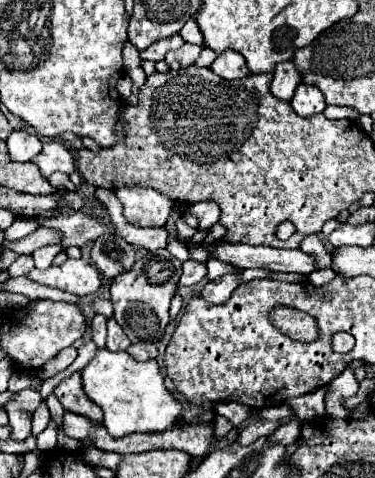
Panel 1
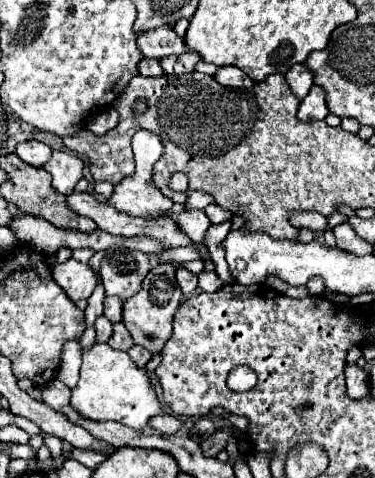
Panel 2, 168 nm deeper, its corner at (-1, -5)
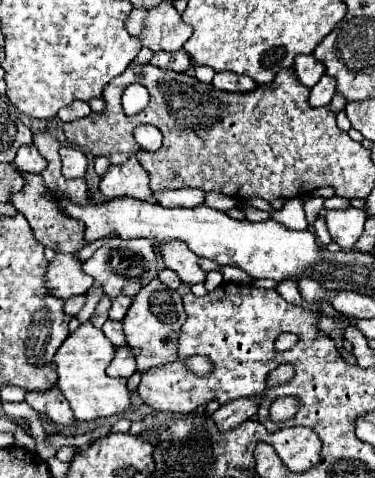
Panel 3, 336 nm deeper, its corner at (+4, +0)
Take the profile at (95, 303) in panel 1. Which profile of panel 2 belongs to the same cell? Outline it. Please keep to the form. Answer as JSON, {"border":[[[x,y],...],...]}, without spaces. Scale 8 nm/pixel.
{"border":[[[105,297],[105,317],[111,323],[119,323],[121,321],[121,311],[123,311],[123,301],[119,297]]]}

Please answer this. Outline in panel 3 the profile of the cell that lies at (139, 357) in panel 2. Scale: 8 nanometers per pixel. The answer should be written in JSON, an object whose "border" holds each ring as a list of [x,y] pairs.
{"border":[[[130,346],[116,348],[116,356],[114,356],[114,360],[112,360],[112,366],[108,368],[108,374],[110,374],[110,376],[130,378],[134,372],[136,372],[134,350],[130,350]]]}

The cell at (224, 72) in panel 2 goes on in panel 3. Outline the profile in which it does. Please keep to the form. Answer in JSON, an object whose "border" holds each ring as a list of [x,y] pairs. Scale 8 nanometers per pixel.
{"border":[[[230,70],[216,72],[212,84],[218,90],[226,90],[226,92],[248,92],[248,90],[256,88],[256,82],[250,76],[246,76],[246,74],[234,74]]]}

